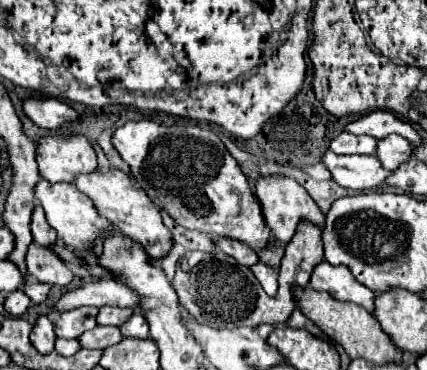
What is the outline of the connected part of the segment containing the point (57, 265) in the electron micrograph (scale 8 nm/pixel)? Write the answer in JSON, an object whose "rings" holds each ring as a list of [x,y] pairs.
{"rings":[[[36,242],[30,244],[26,254],[26,266],[28,274],[44,284],[54,286],[66,286],[72,282],[72,270],[46,246],[40,246]]]}

